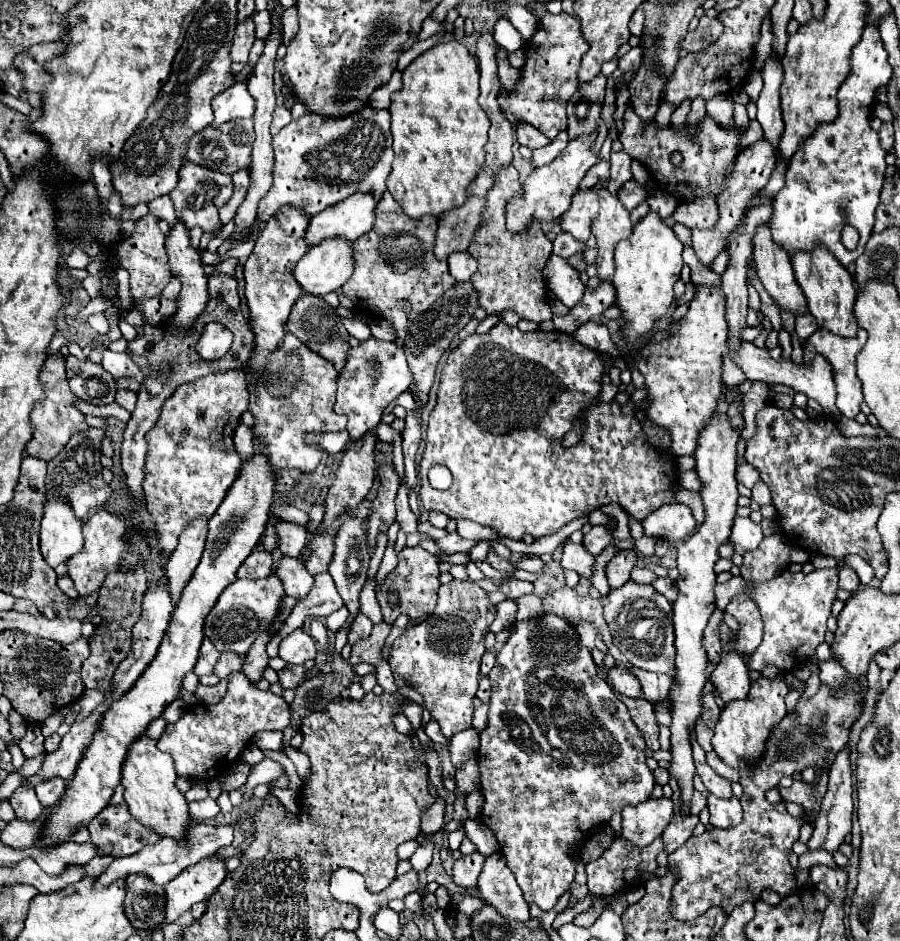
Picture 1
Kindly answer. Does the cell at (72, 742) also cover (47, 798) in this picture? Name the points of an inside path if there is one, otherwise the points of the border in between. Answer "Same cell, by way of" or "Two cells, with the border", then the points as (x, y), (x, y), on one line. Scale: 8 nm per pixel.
Two cells, with the border (34, 789), (38, 784), (44, 783), (46, 780), (51, 780), (52, 778), (61, 778), (67, 781)

